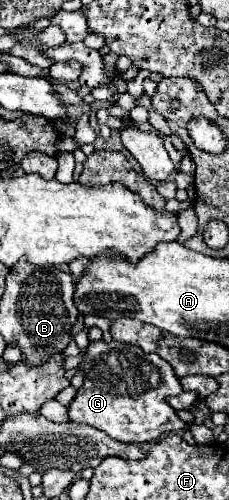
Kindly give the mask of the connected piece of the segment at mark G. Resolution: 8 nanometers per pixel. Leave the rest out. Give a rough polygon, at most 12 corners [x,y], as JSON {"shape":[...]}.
{"shape":[[100,339],[68,405],[124,443],[186,423],[166,403],[182,391],[170,363]]}

